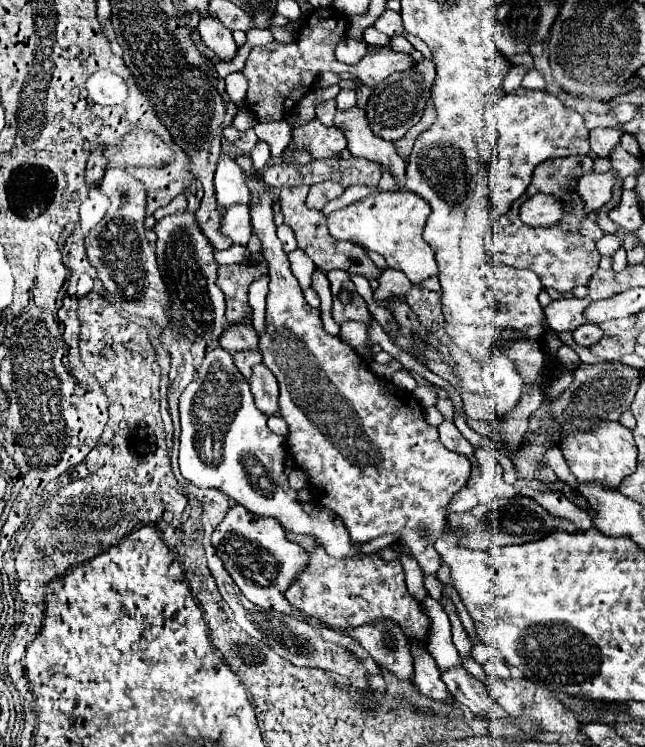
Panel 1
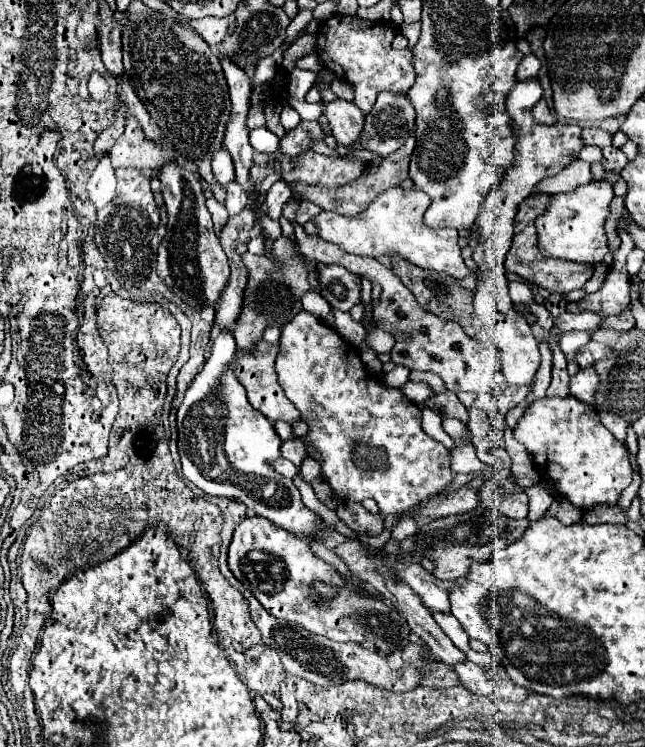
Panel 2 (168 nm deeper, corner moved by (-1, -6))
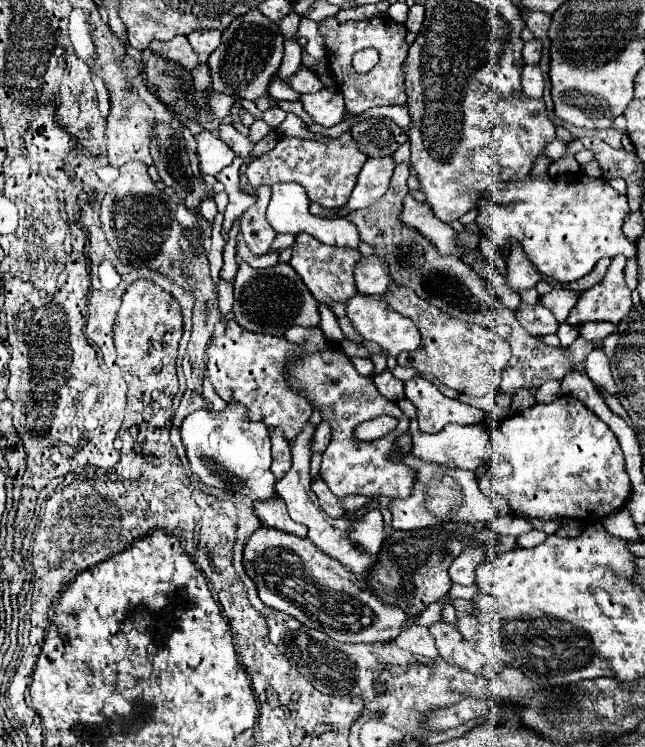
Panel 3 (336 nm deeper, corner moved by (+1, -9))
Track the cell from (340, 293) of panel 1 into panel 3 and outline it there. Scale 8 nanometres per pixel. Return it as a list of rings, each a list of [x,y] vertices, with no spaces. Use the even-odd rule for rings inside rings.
[[[305,232],[295,234],[295,242],[291,248],[293,248],[293,256],[289,260],[291,268],[297,272],[311,294],[321,304],[345,302],[345,300],[349,300],[349,296],[353,296],[357,292],[355,280],[353,280],[353,268],[355,268],[357,260],[361,258],[359,248],[329,246]]]

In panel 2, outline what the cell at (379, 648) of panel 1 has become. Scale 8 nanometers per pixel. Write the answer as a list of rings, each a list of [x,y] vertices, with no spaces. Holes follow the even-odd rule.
[[[245,517],[237,525],[231,537],[227,563],[235,579],[239,579],[243,587],[253,593],[253,597],[267,609],[267,613],[301,625],[309,633],[325,635],[331,641],[367,641],[373,643],[377,651],[387,655],[397,649],[405,649],[409,643],[407,621],[393,605],[387,605],[379,595],[371,593],[367,593],[367,597],[359,597],[359,593],[355,593],[355,585],[345,583],[331,565],[315,557],[309,545],[303,545],[303,541],[291,537],[291,533],[283,533],[283,529],[275,529],[269,521],[263,521],[263,517]],[[253,551],[261,553],[253,555]],[[313,581],[339,585],[343,593],[339,593],[335,601],[319,603],[315,593],[311,593]]]

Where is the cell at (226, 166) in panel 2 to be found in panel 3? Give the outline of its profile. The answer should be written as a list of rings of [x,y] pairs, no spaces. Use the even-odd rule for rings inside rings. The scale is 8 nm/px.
[[[207,130],[195,134],[195,142],[197,142],[199,166],[203,174],[217,174],[225,166],[229,166],[235,158],[235,152]]]

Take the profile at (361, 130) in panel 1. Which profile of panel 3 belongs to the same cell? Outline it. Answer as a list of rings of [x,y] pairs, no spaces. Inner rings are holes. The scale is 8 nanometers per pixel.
[[[321,88],[313,94],[303,94],[299,98],[303,104],[303,110],[313,118],[313,122],[323,126],[335,126],[343,120],[345,104],[341,92],[337,88]]]

